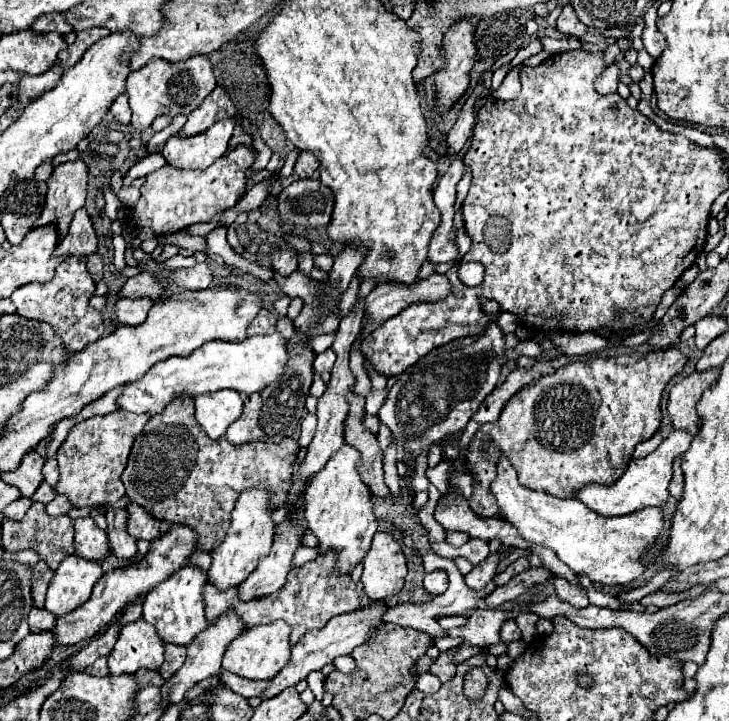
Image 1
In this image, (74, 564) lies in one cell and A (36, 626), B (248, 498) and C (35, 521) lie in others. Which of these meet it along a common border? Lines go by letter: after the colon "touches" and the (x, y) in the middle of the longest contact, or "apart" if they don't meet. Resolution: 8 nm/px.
A: touches (50, 612)
B: apart
C: touches (63, 560)

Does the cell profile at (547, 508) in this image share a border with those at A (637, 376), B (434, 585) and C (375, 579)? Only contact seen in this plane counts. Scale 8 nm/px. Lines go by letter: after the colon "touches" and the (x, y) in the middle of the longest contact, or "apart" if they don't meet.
A: touches (519, 483)
B: apart
C: apart

